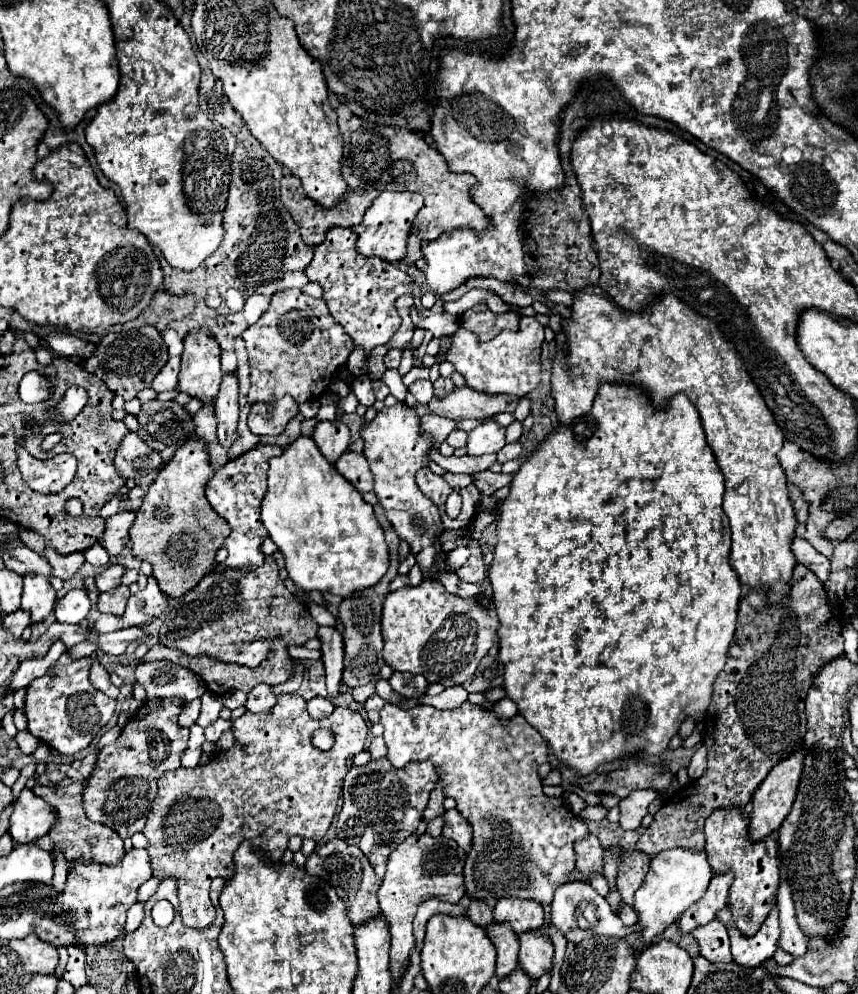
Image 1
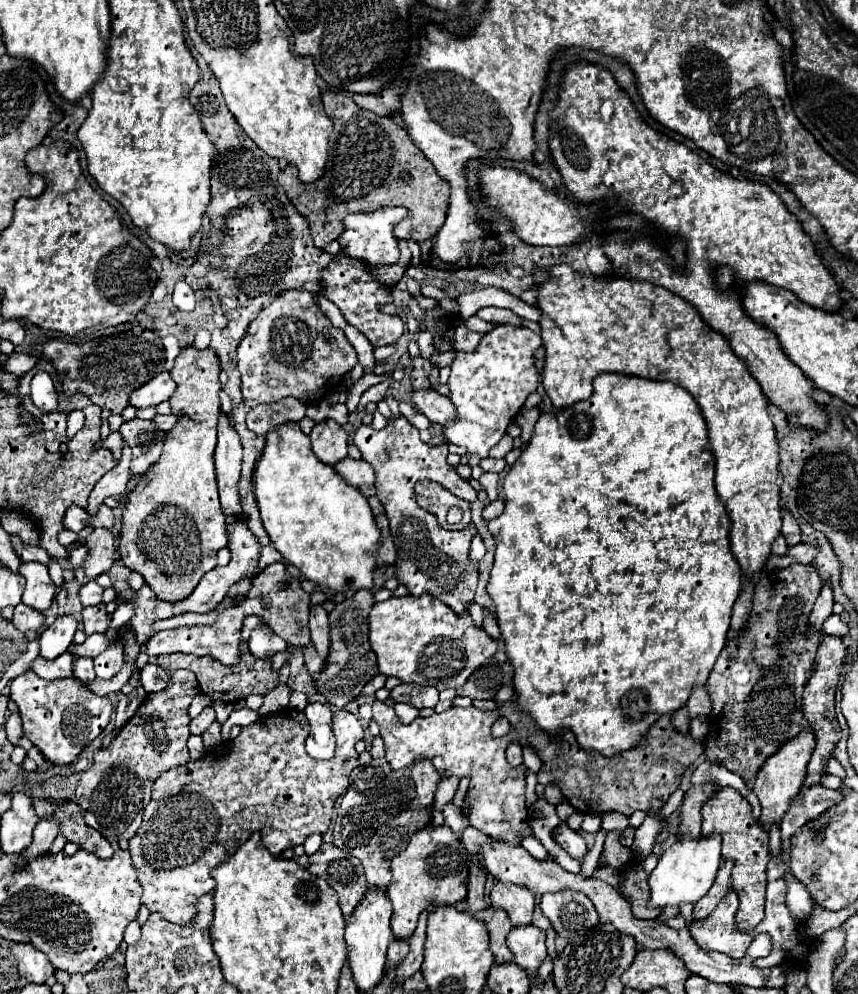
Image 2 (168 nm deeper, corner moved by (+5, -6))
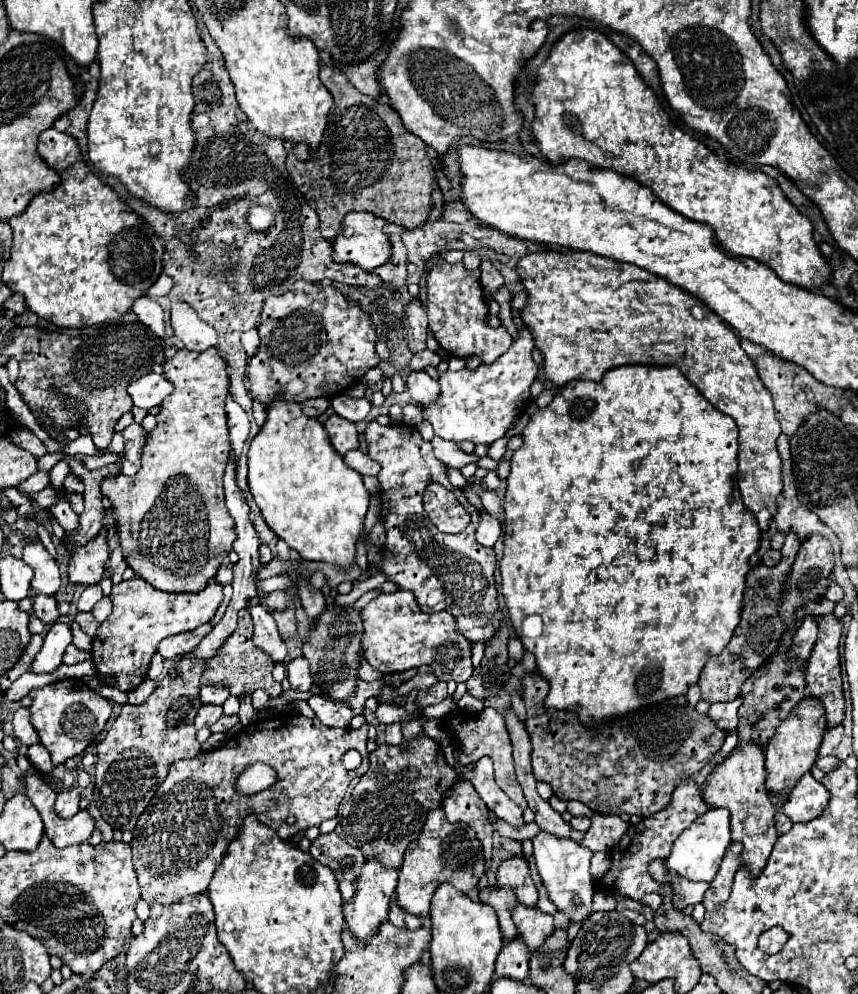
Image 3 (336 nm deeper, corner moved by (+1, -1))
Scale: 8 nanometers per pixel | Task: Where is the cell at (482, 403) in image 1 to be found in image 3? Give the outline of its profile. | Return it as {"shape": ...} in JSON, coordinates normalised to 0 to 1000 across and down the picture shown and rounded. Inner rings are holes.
{"shape":[[[480,372],[473,380],[473,388],[476,388],[476,394],[483,400],[483,404],[487,404],[490,408],[497,408],[497,406],[503,406],[506,402],[510,402],[513,388],[494,372],[487,372],[487,374]]]}

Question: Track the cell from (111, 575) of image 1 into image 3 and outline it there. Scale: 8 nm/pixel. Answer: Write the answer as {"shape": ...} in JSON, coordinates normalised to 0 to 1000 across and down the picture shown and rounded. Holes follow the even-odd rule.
{"shape":[[[117,588],[103,590],[103,592],[96,596],[93,604],[91,604],[91,616],[105,616],[117,602],[119,602],[119,592],[117,592]]]}

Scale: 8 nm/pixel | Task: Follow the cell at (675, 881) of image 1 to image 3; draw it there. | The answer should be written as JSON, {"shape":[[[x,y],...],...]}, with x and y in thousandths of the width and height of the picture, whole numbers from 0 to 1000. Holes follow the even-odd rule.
{"shape":[[[830,813],[821,821],[811,823],[786,847],[783,859],[776,865],[779,875],[790,877],[793,881],[807,885],[807,887],[830,887],[841,861],[851,849],[851,817],[846,813]]]}

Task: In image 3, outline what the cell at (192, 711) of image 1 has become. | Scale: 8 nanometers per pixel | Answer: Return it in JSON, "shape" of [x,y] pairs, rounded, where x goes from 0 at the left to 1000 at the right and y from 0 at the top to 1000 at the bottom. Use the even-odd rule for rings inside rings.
{"shape":[[[240,690],[233,694],[233,704],[235,708],[261,708],[263,702],[268,700],[268,696],[263,694],[263,690]]]}

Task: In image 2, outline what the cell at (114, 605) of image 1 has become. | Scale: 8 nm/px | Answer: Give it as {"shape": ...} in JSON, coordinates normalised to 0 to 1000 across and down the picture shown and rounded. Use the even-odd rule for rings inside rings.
{"shape":[[[114,607],[110,611],[98,611],[96,615],[96,625],[98,625],[98,637],[124,637],[131,629],[131,621],[124,615],[121,607]]]}

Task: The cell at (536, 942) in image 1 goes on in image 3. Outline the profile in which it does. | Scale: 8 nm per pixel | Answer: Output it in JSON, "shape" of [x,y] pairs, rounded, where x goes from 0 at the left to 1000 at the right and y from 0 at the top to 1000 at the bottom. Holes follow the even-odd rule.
{"shape":[[[606,907],[599,913],[599,930],[604,934],[606,944],[613,948],[618,956],[625,956],[632,952],[632,948],[646,938],[646,928],[641,920],[634,920],[627,913],[608,911]]]}

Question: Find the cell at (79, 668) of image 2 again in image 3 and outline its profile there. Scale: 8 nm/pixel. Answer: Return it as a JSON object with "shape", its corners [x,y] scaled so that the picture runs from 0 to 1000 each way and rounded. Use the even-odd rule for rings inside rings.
{"shape":[[[82,648],[82,650],[77,652],[77,656],[75,656],[75,668],[77,668],[77,670],[84,670],[84,668],[91,668],[91,666],[98,666],[98,664],[103,664],[103,662],[105,662],[105,658],[91,654],[86,648]]]}

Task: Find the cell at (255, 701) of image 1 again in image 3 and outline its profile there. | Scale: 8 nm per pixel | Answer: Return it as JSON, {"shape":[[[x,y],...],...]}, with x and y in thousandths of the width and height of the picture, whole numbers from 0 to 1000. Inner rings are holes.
{"shape":[[[343,662],[336,668],[336,684],[340,694],[345,696],[359,696],[364,690],[364,682],[361,682],[361,668],[357,666],[357,662]]]}

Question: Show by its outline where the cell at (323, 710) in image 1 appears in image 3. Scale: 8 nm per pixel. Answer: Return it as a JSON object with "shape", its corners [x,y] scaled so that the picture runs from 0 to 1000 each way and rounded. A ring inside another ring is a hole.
{"shape":[[[364,699],[359,704],[361,712],[366,712],[368,720],[380,728],[380,730],[399,730],[406,732],[410,724],[410,714],[403,712],[399,706],[389,706],[385,702],[374,699]],[[373,714],[373,716],[371,716]]]}

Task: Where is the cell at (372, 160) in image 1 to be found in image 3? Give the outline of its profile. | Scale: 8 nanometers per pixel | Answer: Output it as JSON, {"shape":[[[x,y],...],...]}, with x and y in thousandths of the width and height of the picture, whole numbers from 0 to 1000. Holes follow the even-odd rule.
{"shape":[[[373,60],[373,80],[389,97],[375,143],[368,151],[343,145],[333,169],[340,171],[343,185],[371,213],[375,237],[387,241],[399,227],[399,219],[410,211],[434,213],[469,229],[494,225],[506,211],[503,191],[510,187],[497,145],[471,129],[462,111],[417,93],[394,66]],[[366,169],[371,169],[371,175],[361,173]]]}

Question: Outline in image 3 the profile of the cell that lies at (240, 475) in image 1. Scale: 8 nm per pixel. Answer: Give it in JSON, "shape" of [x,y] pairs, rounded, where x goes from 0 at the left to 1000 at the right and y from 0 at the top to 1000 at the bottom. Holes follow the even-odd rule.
{"shape":[[[166,581],[142,584],[131,592],[131,618],[117,628],[107,646],[107,664],[114,680],[140,696],[154,696],[170,684],[170,674],[189,642],[228,634],[245,626],[259,606],[259,590],[245,584],[231,598],[198,598],[172,590]]]}

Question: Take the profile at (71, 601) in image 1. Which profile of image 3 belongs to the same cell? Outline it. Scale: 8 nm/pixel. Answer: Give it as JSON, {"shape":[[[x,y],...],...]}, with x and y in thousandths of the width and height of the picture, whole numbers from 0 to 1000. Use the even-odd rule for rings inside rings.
{"shape":[[[65,626],[61,628],[58,636],[51,642],[51,650],[49,654],[42,658],[35,676],[42,678],[56,678],[63,676],[70,668],[72,668],[72,658],[77,654],[77,650],[84,646],[84,634],[79,628]]]}

